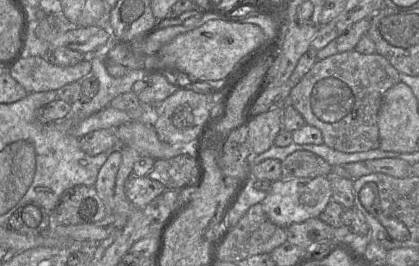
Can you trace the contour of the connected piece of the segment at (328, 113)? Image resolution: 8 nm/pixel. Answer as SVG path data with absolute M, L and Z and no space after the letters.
M356 50L338 52L321 61L317 61L295 85L290 93L290 104L301 113L307 124L318 128L324 143L338 151L346 153L363 152L380 146L378 112L387 90L401 82L400 73L392 64L377 52L362 54Z

